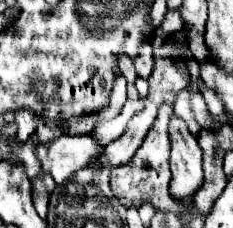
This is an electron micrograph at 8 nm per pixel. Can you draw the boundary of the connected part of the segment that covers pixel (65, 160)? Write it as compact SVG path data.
M63 134L49 144L37 144L37 158L43 164L43 172L51 174L57 184L63 184L73 172L81 168L93 168L103 156L103 146L93 134Z

